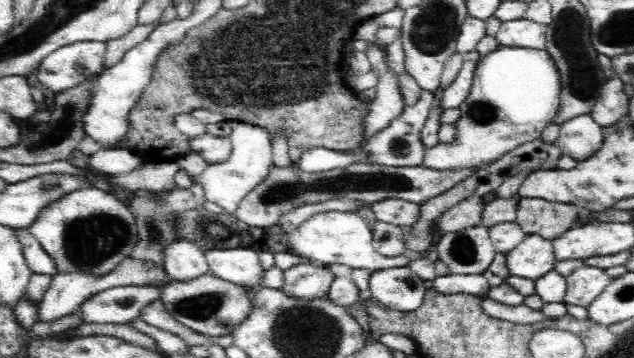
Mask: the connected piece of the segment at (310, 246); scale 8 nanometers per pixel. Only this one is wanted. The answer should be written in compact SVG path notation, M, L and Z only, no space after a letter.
M355 211L352 212L321 212L305 220L296 230L289 234L289 243L293 254L302 256L317 265L332 263L345 264L354 269L366 269L374 272L390 266L409 266L411 255L402 254L397 260L392 260L378 254L372 244L369 224Z

